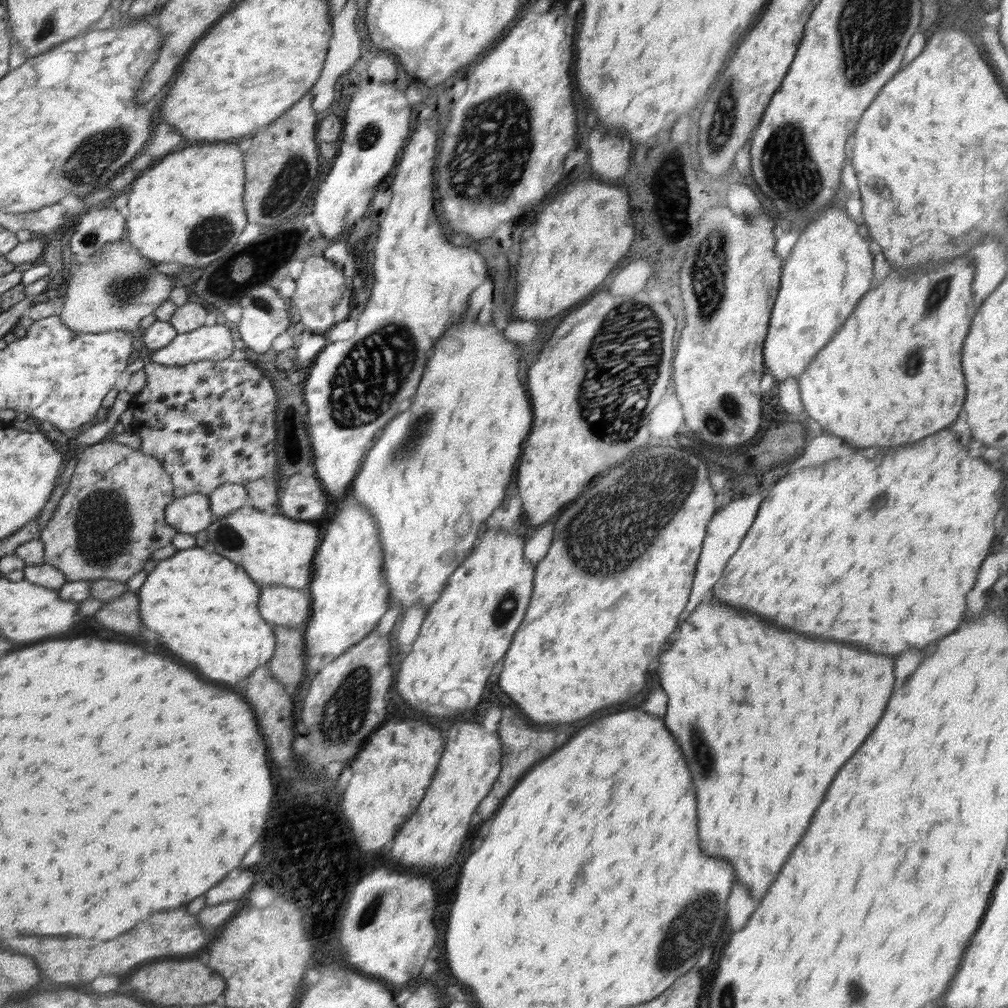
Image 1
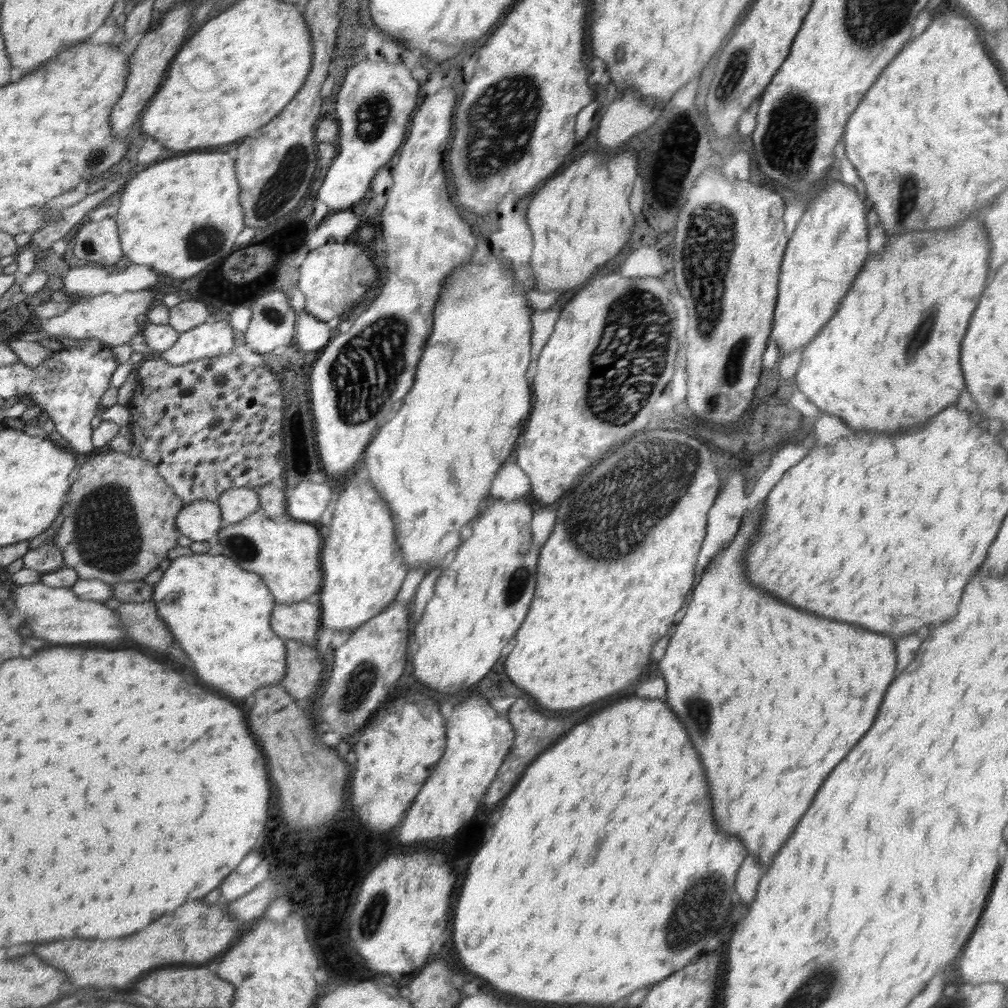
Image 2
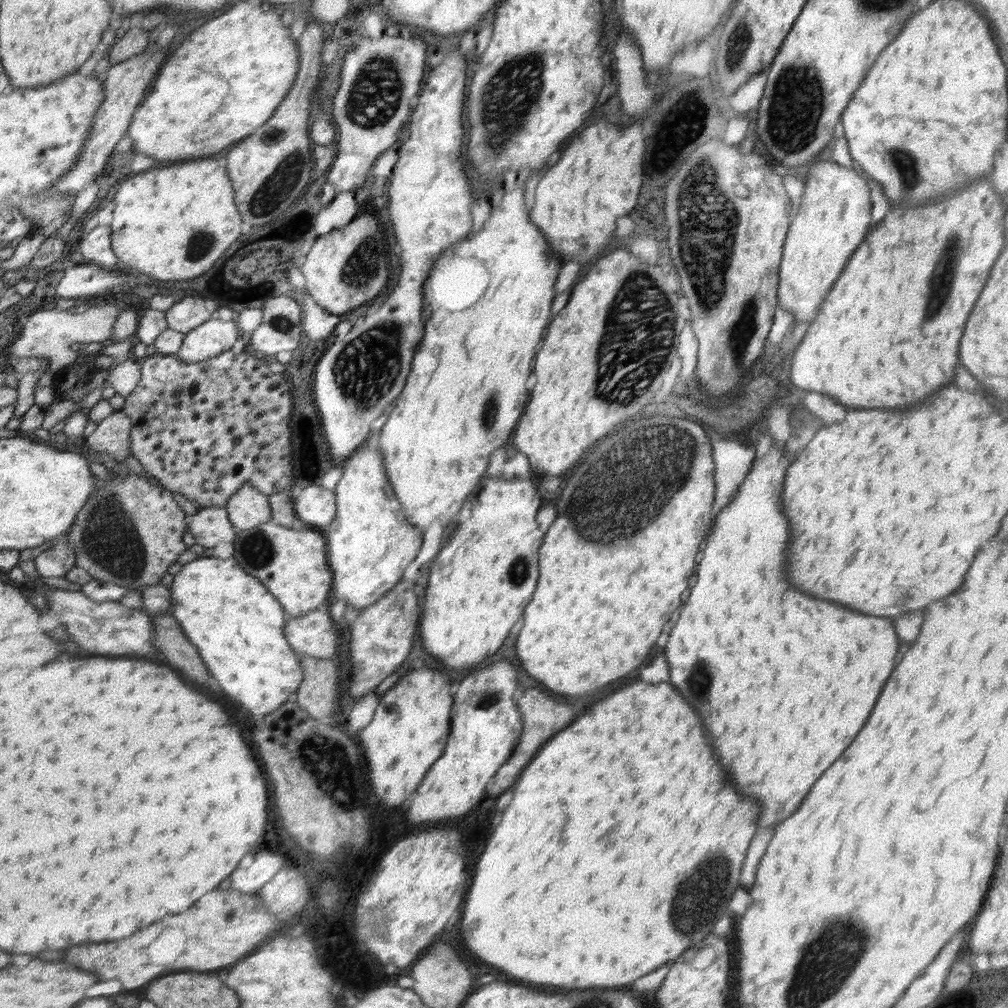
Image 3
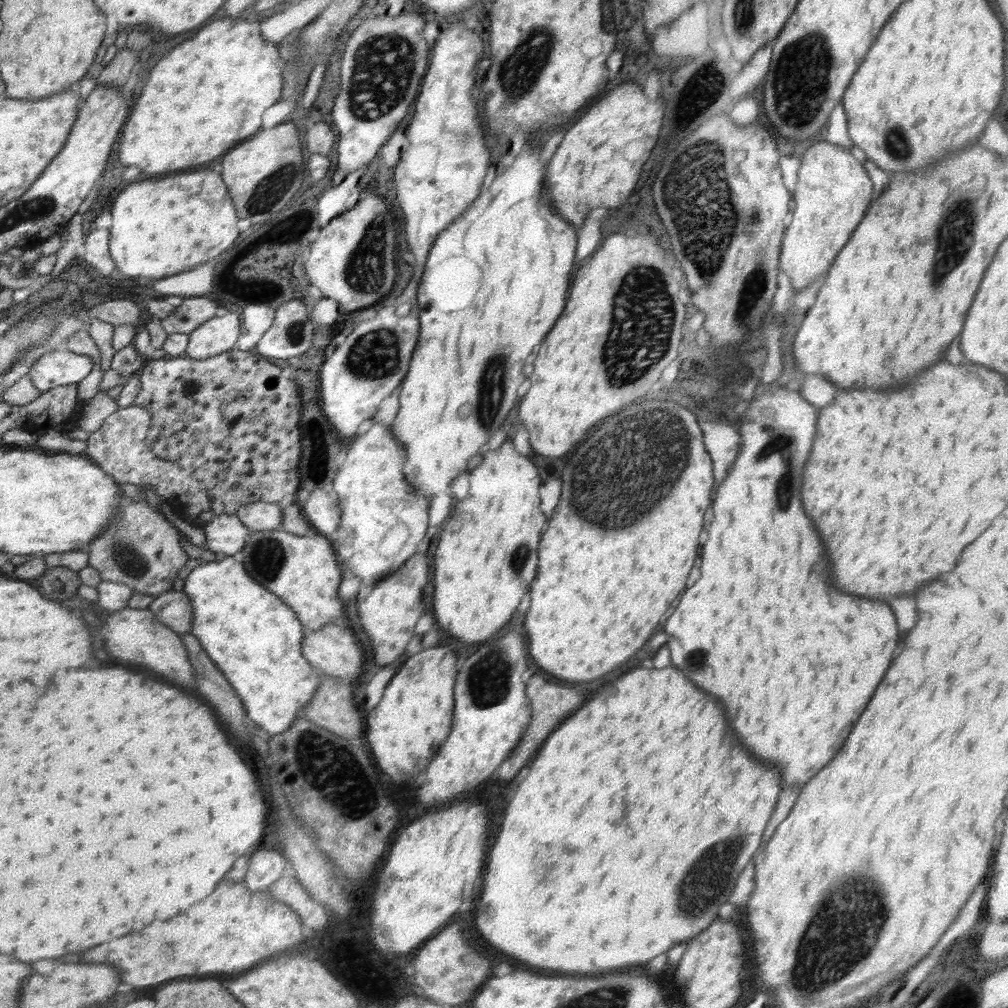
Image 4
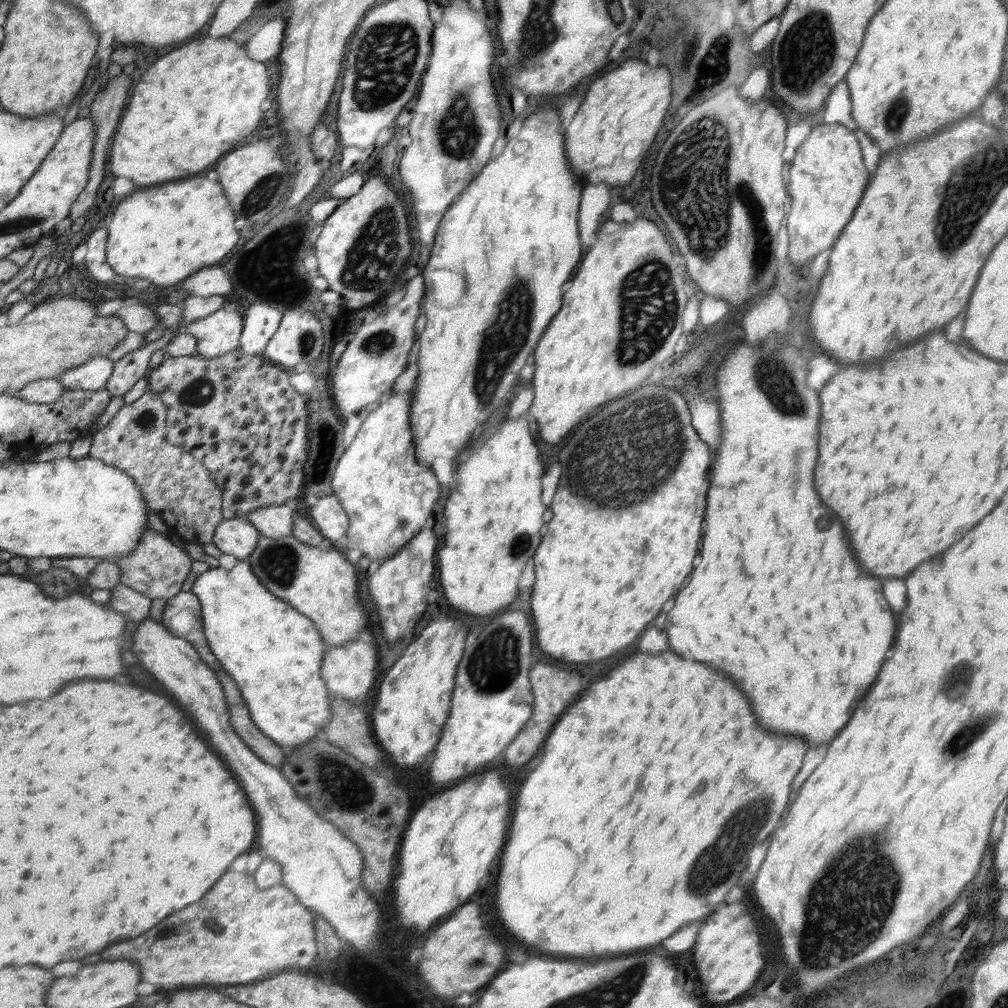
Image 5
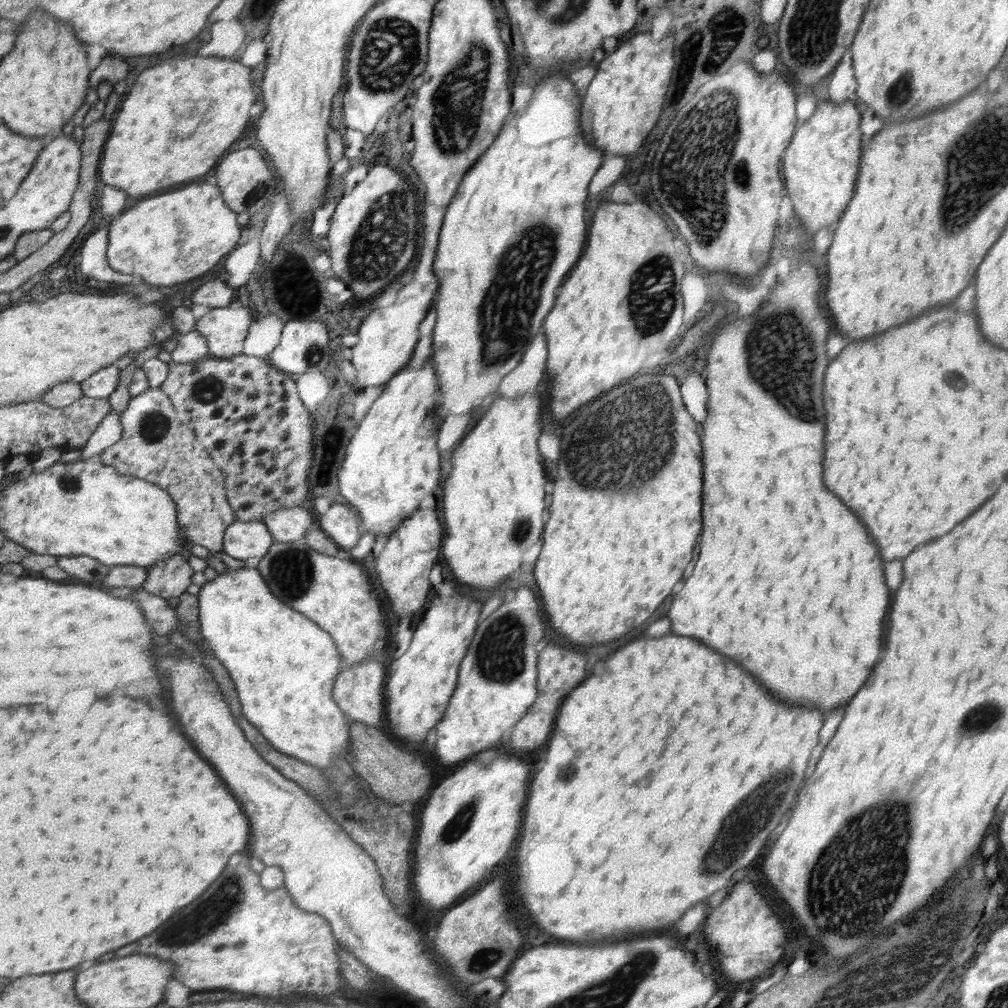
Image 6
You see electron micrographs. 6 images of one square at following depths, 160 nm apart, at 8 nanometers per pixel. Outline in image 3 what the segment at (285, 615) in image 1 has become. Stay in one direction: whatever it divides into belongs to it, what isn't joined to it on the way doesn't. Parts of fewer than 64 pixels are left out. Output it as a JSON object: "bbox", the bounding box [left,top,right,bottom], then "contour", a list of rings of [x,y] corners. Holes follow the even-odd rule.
{"bbox":[284,602,340,663],"contour":[[[330,602],[321,604],[314,610],[309,610],[301,617],[288,617],[284,623],[284,636],[293,650],[300,656],[311,656],[316,658],[336,660],[338,663],[339,653],[336,652],[338,638],[340,638],[340,625],[333,625],[330,619]]]}

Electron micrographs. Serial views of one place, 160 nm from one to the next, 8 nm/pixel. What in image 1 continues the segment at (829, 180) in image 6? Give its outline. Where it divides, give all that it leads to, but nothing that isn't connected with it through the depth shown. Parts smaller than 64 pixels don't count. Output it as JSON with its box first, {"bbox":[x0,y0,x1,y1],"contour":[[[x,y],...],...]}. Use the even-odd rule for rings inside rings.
{"bbox":[763,207,872,383],"contour":[[[826,207],[816,220],[808,223],[808,228],[799,236],[790,256],[782,267],[780,288],[771,310],[769,327],[763,344],[763,361],[766,371],[779,383],[781,380],[799,376],[808,368],[815,356],[830,342],[838,329],[853,314],[858,301],[870,290],[872,284],[872,253],[868,250],[869,241],[863,233],[863,227],[839,207]]]}

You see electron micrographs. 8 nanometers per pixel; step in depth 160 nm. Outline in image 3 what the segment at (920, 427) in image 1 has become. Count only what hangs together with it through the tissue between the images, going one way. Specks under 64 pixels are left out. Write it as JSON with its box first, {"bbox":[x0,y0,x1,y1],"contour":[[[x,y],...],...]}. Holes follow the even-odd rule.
{"bbox":[788,176,1006,408],"contour":[[[982,176],[978,182],[974,182],[966,190],[938,204],[930,204],[916,210],[910,210],[909,206],[903,204],[890,206],[890,211],[887,212],[884,220],[880,221],[876,227],[872,226],[862,244],[858,245],[833,288],[825,296],[816,318],[809,323],[802,342],[795,348],[792,365],[788,371],[795,391],[804,393],[813,390],[820,394],[827,394],[850,408],[912,408],[924,402],[930,394],[938,392],[948,382],[952,382],[956,360],[958,360],[958,342],[962,338],[966,321],[989,279],[993,264],[1004,248],[1006,211],[1003,196],[990,188],[990,176]]]}

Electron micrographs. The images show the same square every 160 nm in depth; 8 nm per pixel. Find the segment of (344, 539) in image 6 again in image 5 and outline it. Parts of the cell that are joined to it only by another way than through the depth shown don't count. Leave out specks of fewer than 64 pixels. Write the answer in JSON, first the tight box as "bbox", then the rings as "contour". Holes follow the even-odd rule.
{"bbox":[310,494,350,544],"contour":[[[334,494],[326,495],[311,507],[310,514],[316,528],[326,538],[341,544],[350,523],[348,523],[348,515],[342,509],[337,496]]]}

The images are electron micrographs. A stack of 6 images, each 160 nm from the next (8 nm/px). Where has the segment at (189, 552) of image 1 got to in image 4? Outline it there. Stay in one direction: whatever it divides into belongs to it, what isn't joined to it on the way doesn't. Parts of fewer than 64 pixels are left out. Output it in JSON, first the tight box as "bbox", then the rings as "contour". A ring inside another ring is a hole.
{"bbox":[183,556,324,735],"contour":[[[227,556],[220,562],[205,562],[191,570],[190,574],[184,580],[183,591],[190,597],[191,605],[193,608],[193,621],[191,634],[194,635],[201,646],[208,652],[208,655],[213,662],[221,669],[223,674],[232,684],[234,690],[241,697],[246,710],[248,721],[254,725],[260,725],[269,735],[280,734],[293,725],[294,719],[298,716],[303,716],[303,706],[314,696],[318,685],[324,678],[323,672],[312,666],[306,658],[302,656],[301,640],[306,635],[302,631],[301,622],[298,620],[296,613],[278,596],[273,592],[266,590],[265,586],[256,582],[245,569],[241,562],[236,562],[233,557]]]}

